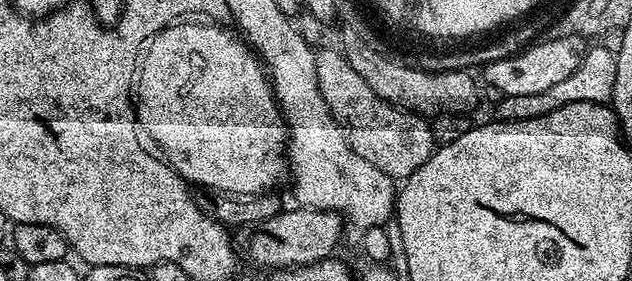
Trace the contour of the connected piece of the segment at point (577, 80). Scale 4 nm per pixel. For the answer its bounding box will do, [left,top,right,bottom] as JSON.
[495,46,616,122]

